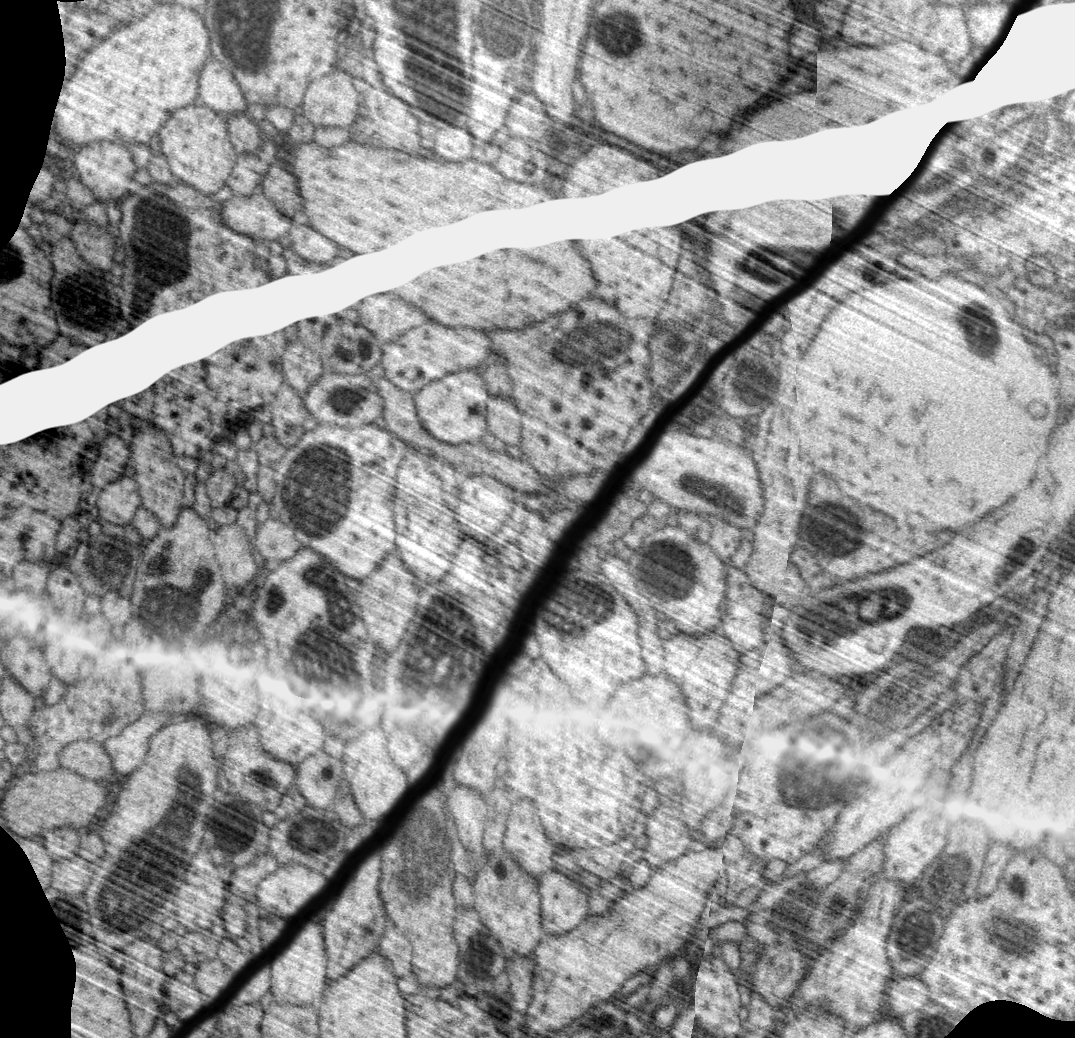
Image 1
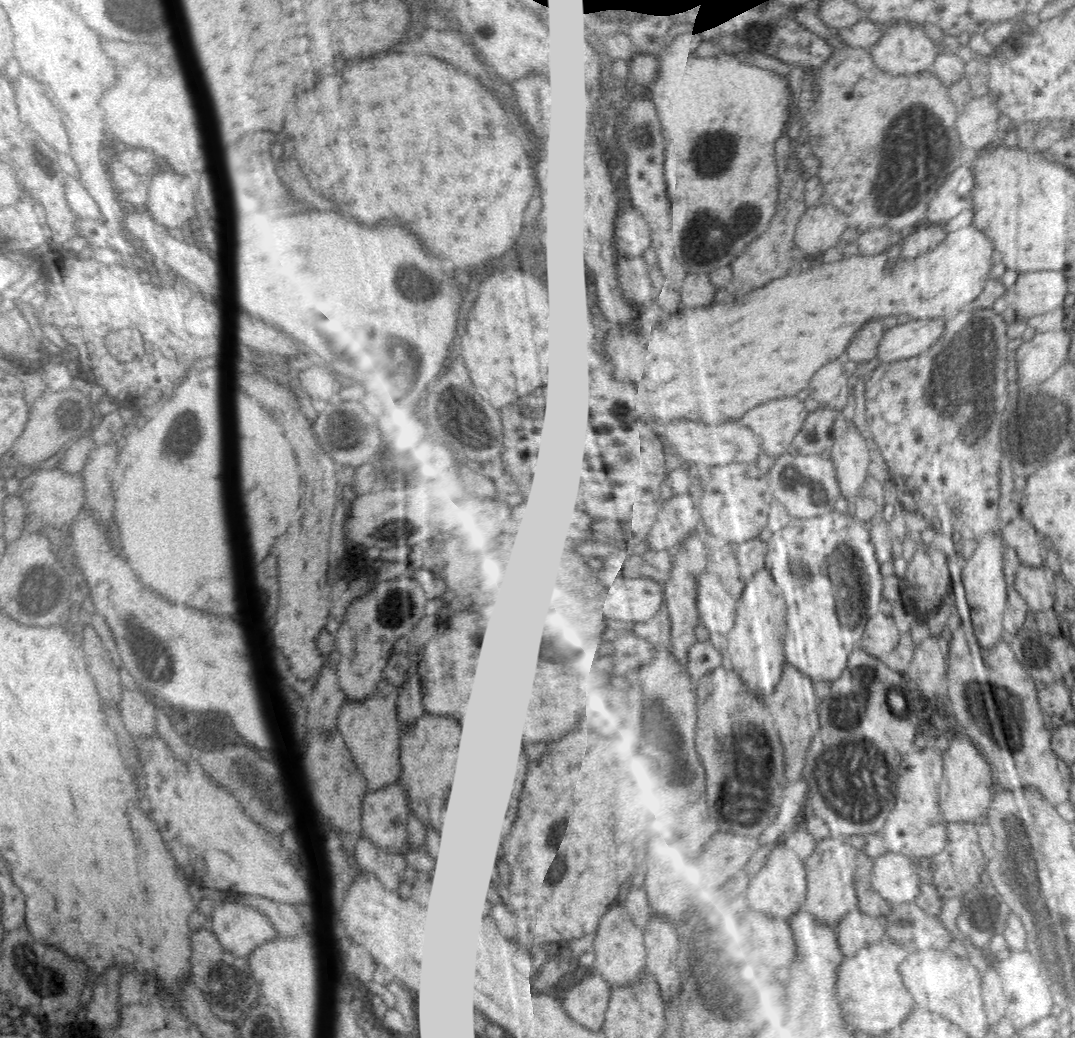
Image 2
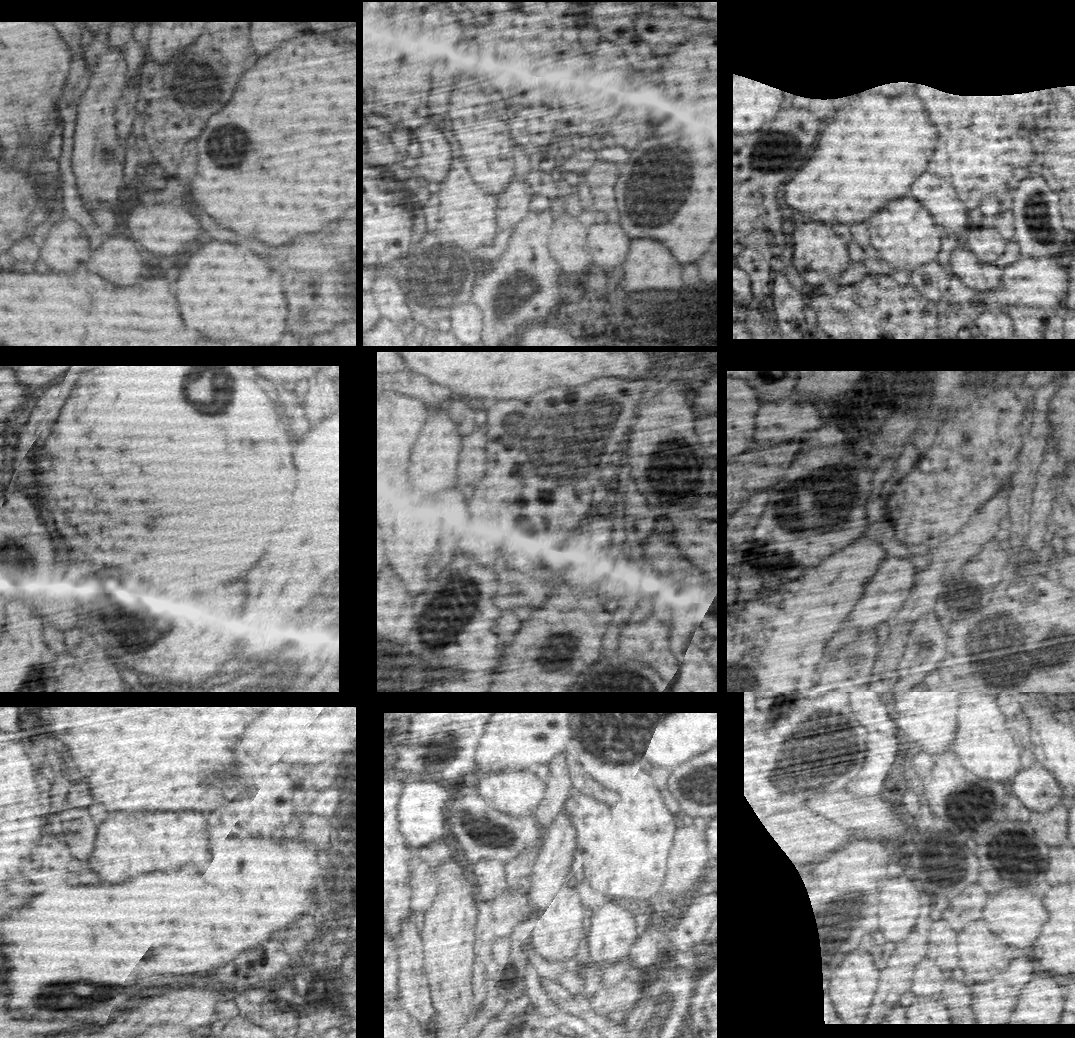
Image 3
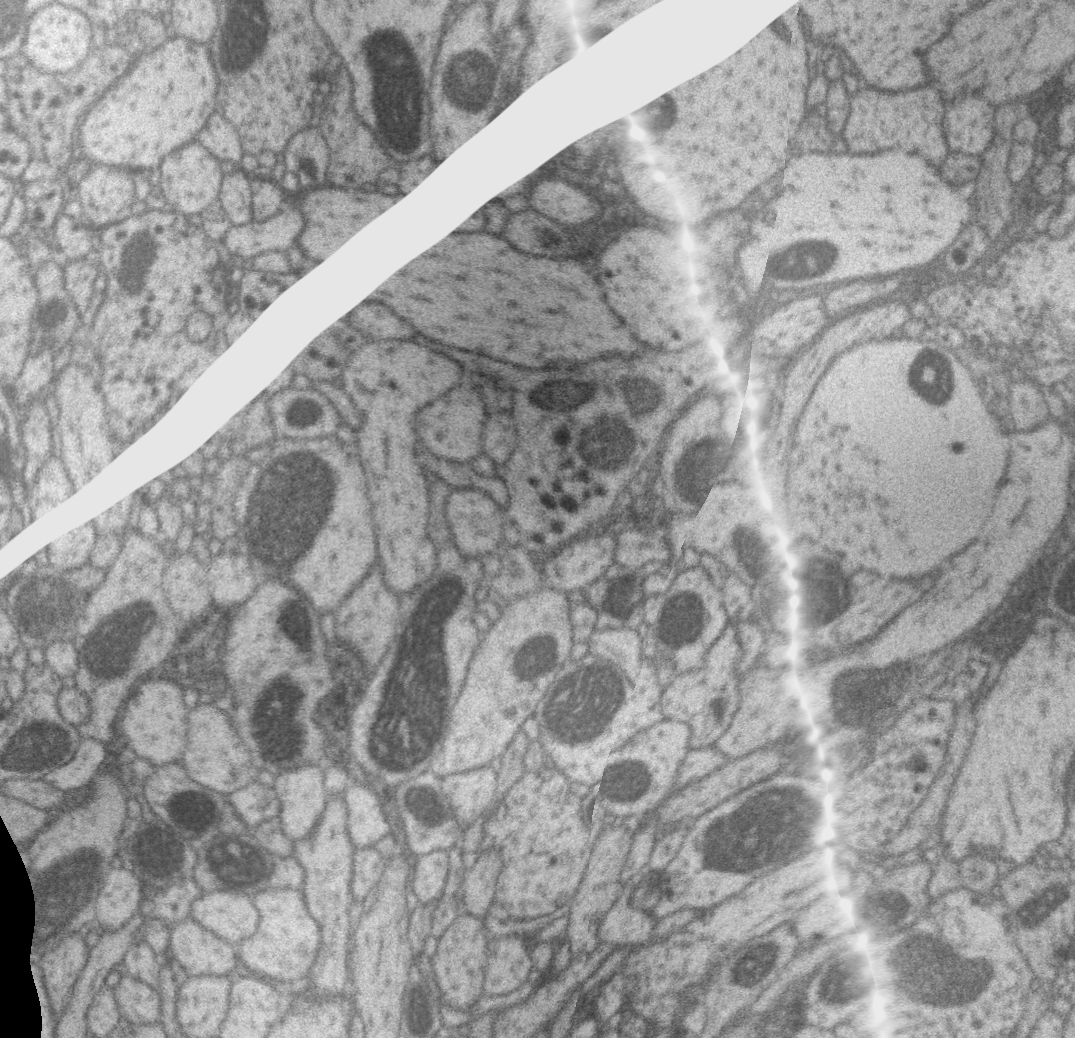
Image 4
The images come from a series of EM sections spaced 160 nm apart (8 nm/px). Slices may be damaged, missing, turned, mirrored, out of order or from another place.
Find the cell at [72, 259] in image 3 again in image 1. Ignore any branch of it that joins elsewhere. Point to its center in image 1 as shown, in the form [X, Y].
[454, 144]

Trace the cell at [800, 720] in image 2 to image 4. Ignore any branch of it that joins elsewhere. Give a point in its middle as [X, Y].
[368, 621]

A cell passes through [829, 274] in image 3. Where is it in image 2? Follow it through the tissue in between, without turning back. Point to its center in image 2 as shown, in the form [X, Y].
[1033, 293]

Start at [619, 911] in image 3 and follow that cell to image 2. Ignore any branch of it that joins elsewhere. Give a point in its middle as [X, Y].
[585, 1003]

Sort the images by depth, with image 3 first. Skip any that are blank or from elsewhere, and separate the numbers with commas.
3, 4, 1, 2

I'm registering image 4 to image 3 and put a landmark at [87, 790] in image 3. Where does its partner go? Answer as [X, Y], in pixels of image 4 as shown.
[853, 57]

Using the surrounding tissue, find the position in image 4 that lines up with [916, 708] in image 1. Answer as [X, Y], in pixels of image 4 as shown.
[868, 762]

